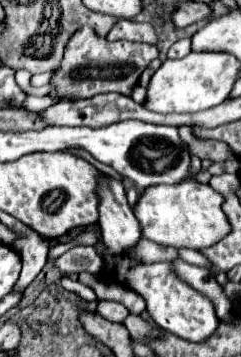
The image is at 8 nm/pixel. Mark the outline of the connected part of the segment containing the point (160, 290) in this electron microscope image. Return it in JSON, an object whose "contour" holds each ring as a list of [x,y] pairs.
{"contour":[[[101,175],[97,177],[97,195],[99,195],[99,227],[103,233],[103,243],[107,247],[107,253],[103,255],[105,259],[103,273],[111,279],[121,281],[129,289],[137,291],[145,299],[147,311],[159,327],[187,341],[203,341],[205,337],[209,337],[219,323],[213,303],[207,297],[201,297],[201,293],[191,289],[187,283],[181,283],[181,279],[175,277],[175,273],[171,271],[171,263],[141,265],[133,259],[131,249],[141,239],[141,229],[137,217],[133,215],[133,209],[125,199],[123,183],[109,175]]]}

